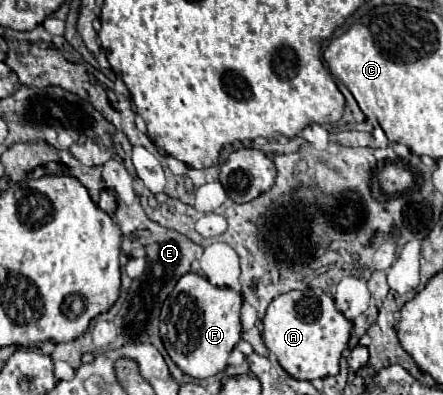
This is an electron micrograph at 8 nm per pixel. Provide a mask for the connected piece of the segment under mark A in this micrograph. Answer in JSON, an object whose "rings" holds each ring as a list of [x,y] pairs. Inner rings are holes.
{"rings":[[[289,291],[271,301],[263,317],[263,341],[277,361],[295,379],[323,379],[339,373],[339,359],[351,335],[351,323],[337,311],[333,297],[307,291]]]}

